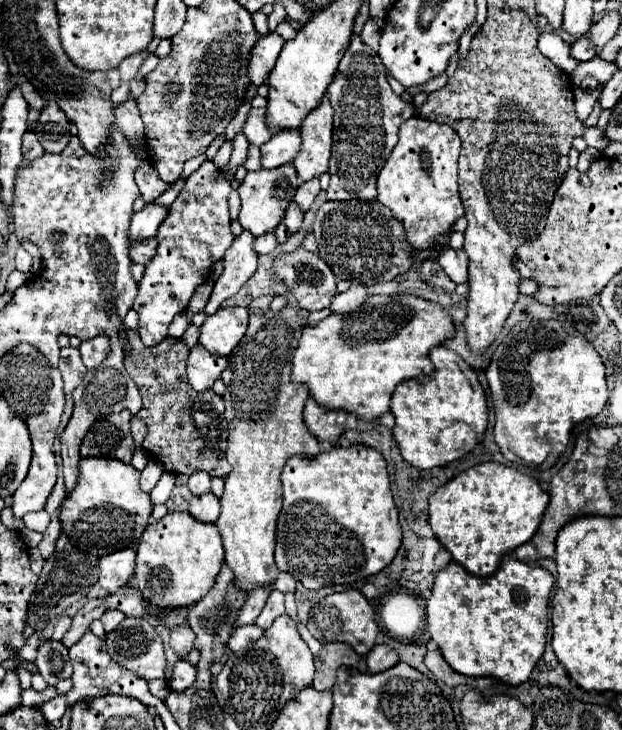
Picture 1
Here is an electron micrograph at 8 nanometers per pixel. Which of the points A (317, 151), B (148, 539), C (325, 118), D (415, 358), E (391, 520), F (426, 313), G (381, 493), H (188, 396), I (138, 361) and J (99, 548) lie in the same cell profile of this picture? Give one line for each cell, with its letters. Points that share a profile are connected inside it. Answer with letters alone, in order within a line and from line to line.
A C
B
D F
E G
H I
J

